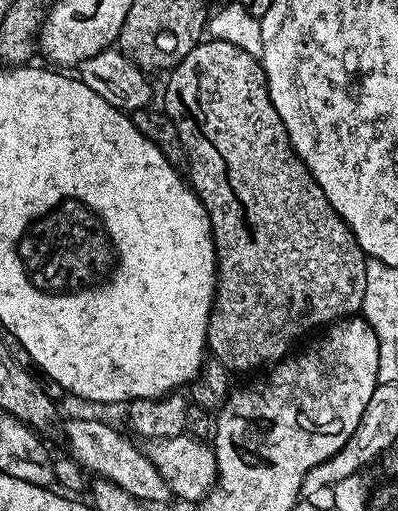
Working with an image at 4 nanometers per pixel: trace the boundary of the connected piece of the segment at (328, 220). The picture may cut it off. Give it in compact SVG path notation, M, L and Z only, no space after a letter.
M203 40L196 48L192 48L192 52L188 52L188 56L184 56L184 60L180 60L178 66L169 71L167 78L170 79L166 82L166 95L163 96L161 105L164 107L164 113L172 120L172 124L176 124L176 132L180 132L180 140L186 153L185 165L190 166L188 185L198 195L208 212L210 231L214 237L214 251L218 257L214 307L210 310L206 345L212 357L220 360L220 364L224 364L231 372L254 370L257 366L267 365L266 367L269 367L287 357L309 330L314 330L317 326L329 327L361 311L366 287L368 261L366 253L360 248L360 244L356 244L356 236L350 231L348 224L344 224L344 220L334 211L332 204L328 204L328 196L324 196L320 184L316 184L316 180L310 175L306 165L300 161L294 149L290 147L288 132L270 99L262 63L255 55L244 52L244 48L236 48L236 44Z

